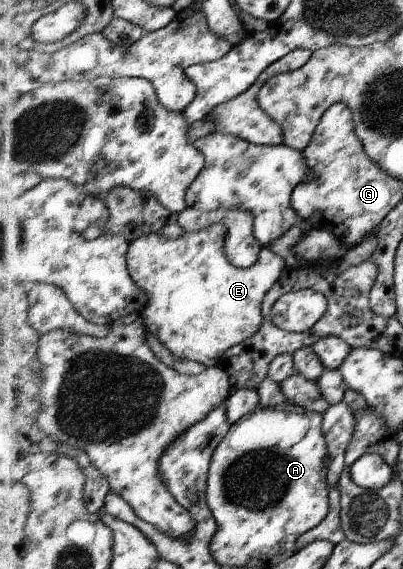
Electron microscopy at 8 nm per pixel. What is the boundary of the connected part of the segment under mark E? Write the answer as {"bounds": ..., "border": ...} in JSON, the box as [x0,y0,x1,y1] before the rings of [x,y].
{"bounds":[128,223,287,368],"border":[[[224,223],[180,239],[150,233],[131,243],[128,252],[131,276],[148,297],[142,315],[150,333],[177,358],[193,359],[208,368],[221,367],[230,349],[258,333],[266,317],[263,297],[287,269],[284,259],[265,247],[251,268],[236,267],[228,259],[228,236]]]}

